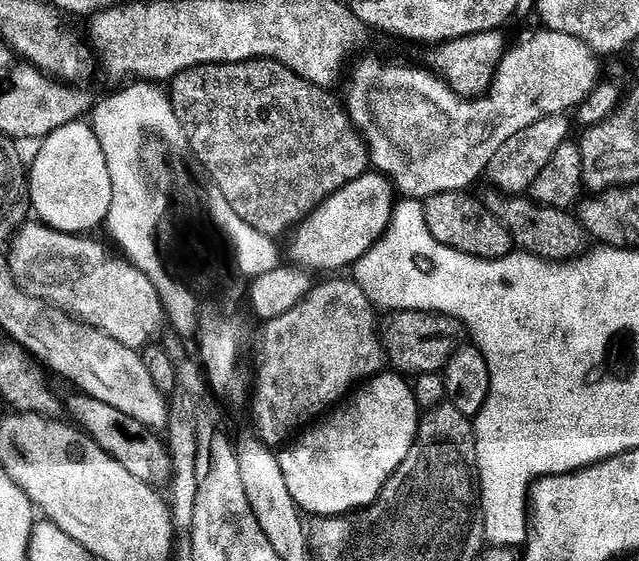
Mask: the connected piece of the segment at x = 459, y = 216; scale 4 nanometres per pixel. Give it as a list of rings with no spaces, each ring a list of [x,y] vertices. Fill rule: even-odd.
[[[470,191],[442,192],[425,204],[427,227],[443,244],[485,260],[499,260],[512,255],[513,237],[510,228],[491,208],[486,208]]]

